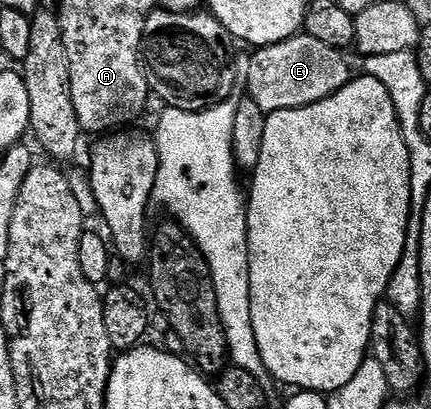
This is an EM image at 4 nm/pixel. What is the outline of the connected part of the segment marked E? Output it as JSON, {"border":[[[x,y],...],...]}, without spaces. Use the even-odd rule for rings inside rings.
{"border":[[[308,35],[289,37],[274,45],[258,48],[249,61],[248,96],[265,114],[302,109],[335,95],[351,80],[346,54]]]}

